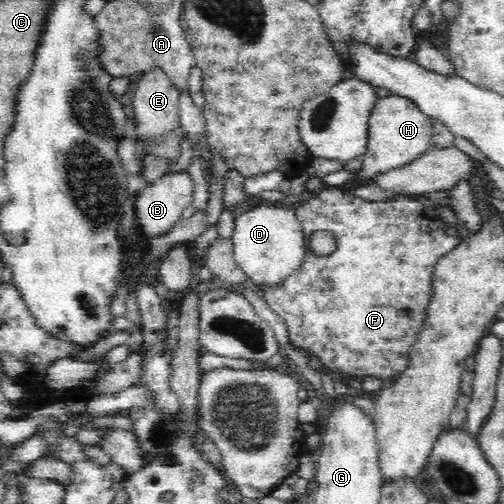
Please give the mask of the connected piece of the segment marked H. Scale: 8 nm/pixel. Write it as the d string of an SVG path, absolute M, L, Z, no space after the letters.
M389 95L378 98L369 116L369 141L368 150L364 154L364 164L348 181L368 180L380 172L388 172L417 160L424 152L433 148L434 123L432 117L424 114L406 97Z

